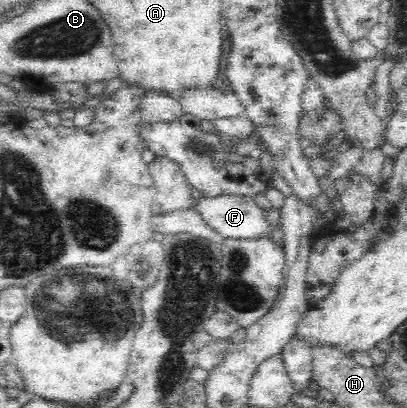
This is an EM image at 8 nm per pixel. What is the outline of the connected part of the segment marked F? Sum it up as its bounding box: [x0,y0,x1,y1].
[192,195,272,239]

